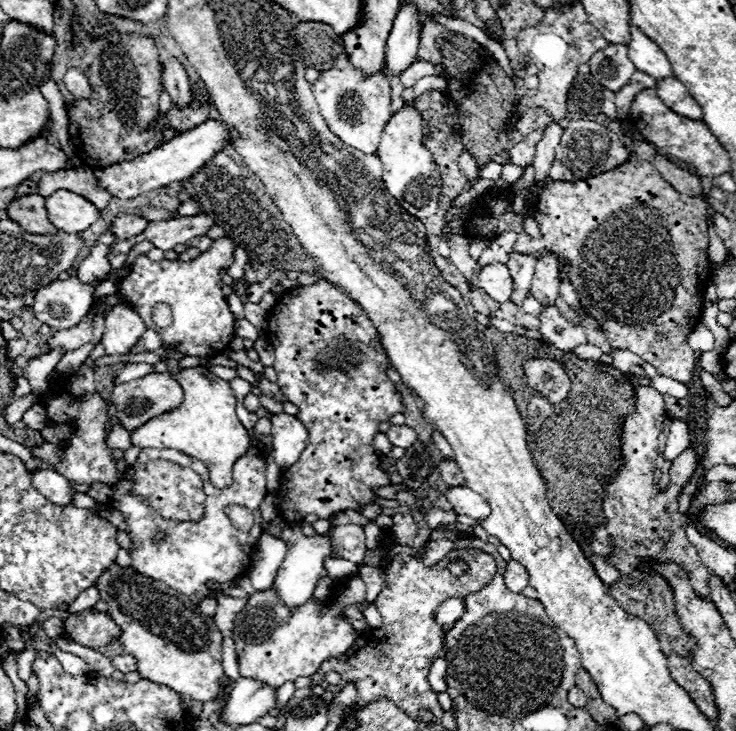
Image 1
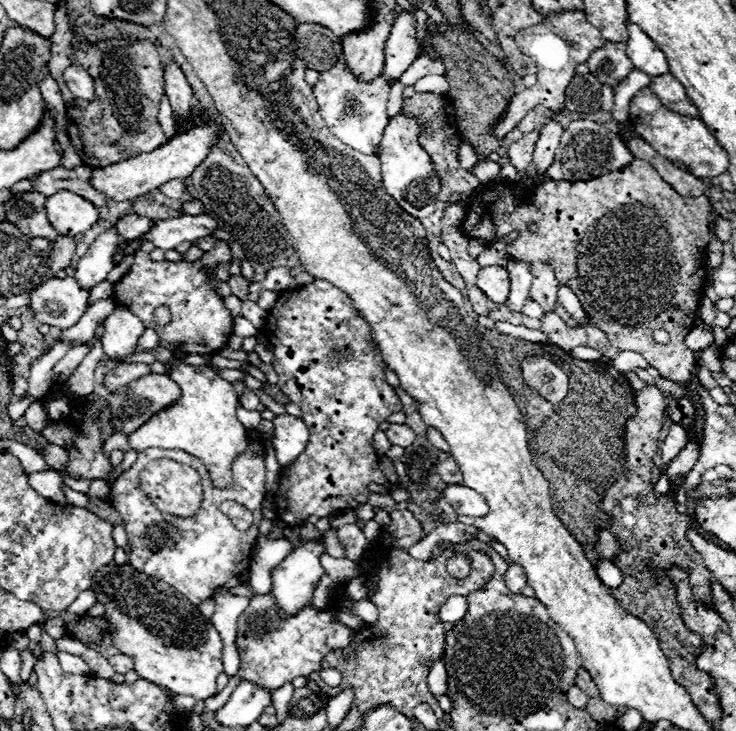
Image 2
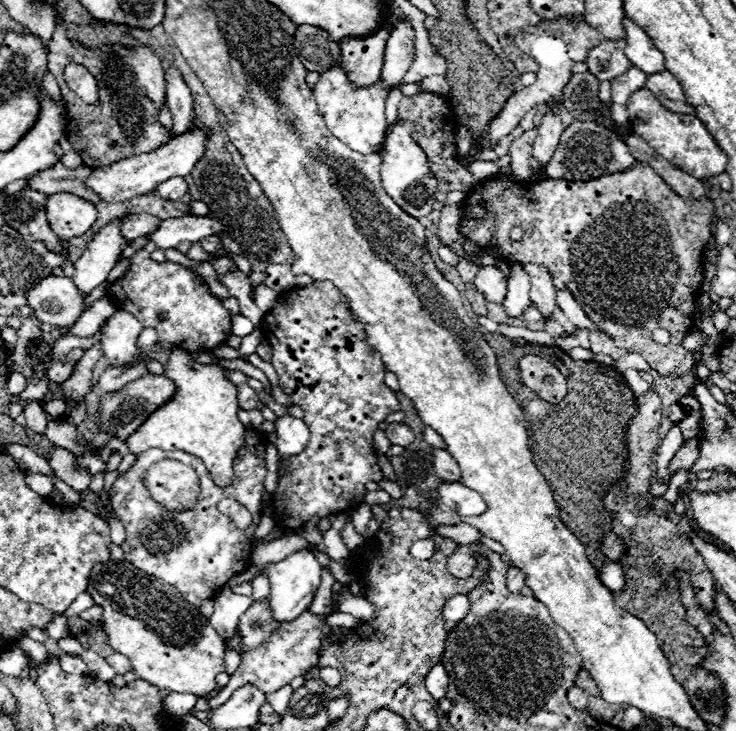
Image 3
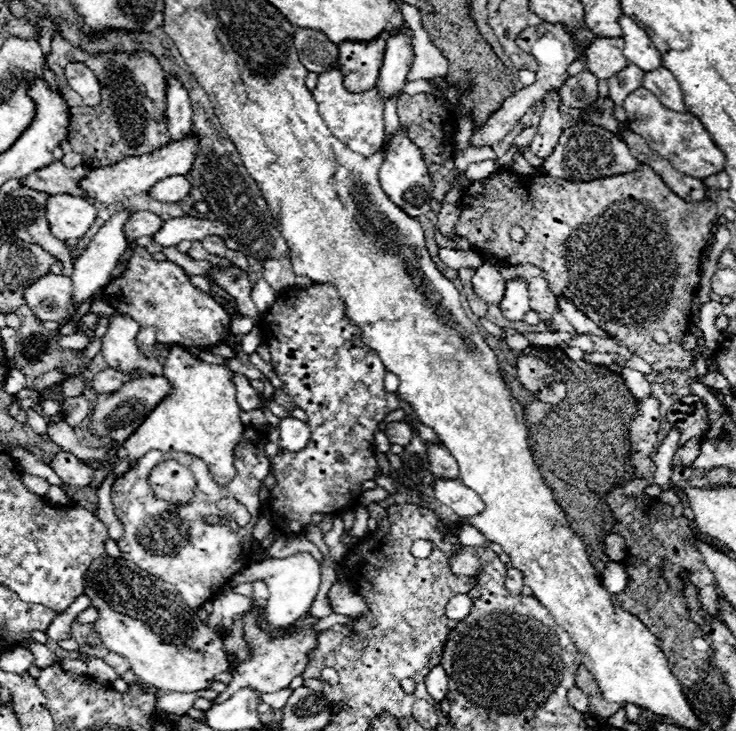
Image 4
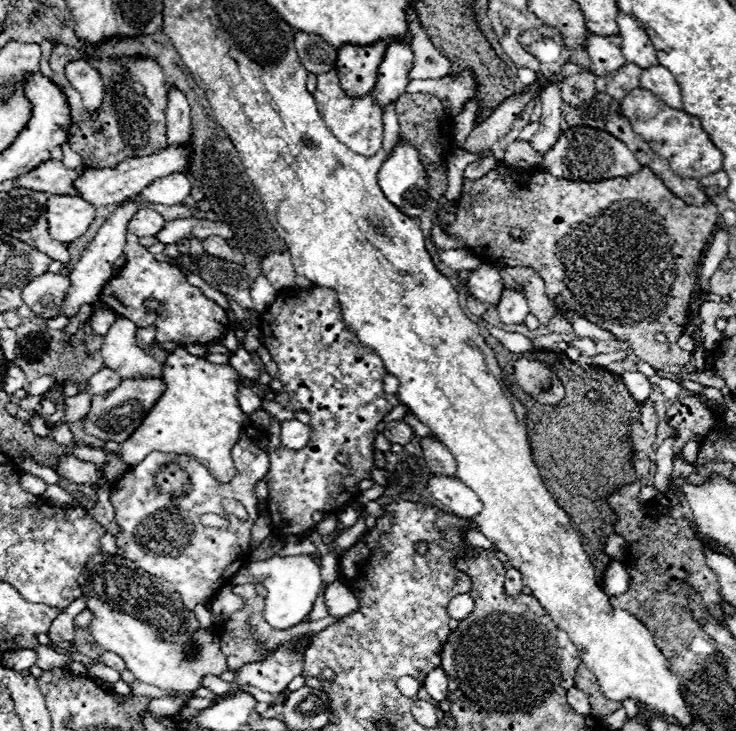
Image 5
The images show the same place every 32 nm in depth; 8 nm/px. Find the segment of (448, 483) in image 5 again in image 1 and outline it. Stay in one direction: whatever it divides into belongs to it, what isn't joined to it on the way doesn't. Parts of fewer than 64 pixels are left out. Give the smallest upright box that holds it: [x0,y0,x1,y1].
[446,486,490,518]

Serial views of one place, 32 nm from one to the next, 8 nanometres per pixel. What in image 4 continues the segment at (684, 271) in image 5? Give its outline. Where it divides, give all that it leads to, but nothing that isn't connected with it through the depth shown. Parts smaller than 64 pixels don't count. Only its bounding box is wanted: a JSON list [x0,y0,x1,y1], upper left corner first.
[454,164,718,372]

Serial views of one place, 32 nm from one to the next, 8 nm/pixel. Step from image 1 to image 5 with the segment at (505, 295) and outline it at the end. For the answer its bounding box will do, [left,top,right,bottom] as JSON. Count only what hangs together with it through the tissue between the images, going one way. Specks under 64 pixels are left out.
[466,264,502,304]

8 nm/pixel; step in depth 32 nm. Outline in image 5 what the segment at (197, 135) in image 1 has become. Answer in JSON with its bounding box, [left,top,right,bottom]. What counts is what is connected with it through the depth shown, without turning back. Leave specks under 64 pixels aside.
[74,146,192,206]

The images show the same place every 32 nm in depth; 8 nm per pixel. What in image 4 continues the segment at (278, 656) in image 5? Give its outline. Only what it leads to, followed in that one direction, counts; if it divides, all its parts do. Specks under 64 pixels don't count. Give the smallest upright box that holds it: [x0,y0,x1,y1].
[212,614,316,704]

